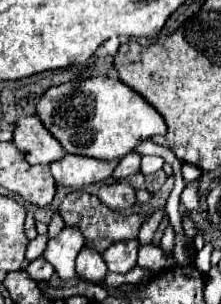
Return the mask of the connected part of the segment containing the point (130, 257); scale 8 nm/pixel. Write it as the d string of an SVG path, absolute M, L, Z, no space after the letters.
M123 240L123 242L111 244L103 252L103 260L109 272L127 274L137 264L137 248L139 248L137 240Z

